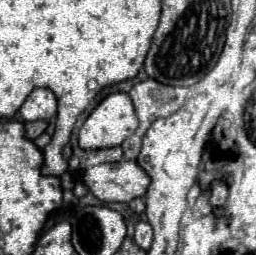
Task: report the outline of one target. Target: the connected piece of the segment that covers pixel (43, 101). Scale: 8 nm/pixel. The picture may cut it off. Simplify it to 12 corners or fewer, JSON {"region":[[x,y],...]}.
{"region":[[35,89],[19,109],[23,121],[53,119],[57,99],[51,89]]}

